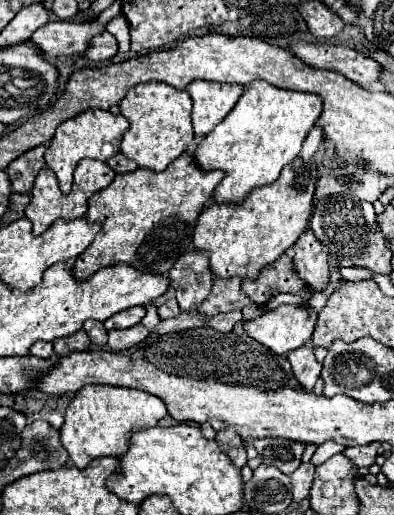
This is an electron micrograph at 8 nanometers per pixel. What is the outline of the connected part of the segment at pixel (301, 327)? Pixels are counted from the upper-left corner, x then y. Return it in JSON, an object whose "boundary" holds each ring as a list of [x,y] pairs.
{"boundary":[[[330,274],[330,278],[332,278],[332,282],[337,283],[327,287],[324,292],[316,292],[316,290],[314,290],[312,298],[308,300],[310,310],[304,308],[304,306],[282,304],[282,306],[278,306],[278,308],[274,308],[274,310],[264,312],[264,314],[262,314],[260,318],[256,318],[256,320],[244,322],[244,332],[246,332],[250,338],[254,338],[256,342],[260,342],[262,346],[266,346],[268,350],[276,352],[278,356],[286,356],[288,352],[292,352],[292,350],[304,346],[304,344],[312,338],[312,330],[314,330],[314,324],[316,324],[316,314],[320,312],[320,308],[324,307],[328,296],[330,296],[336,288],[338,289],[341,286],[340,274]]]}

